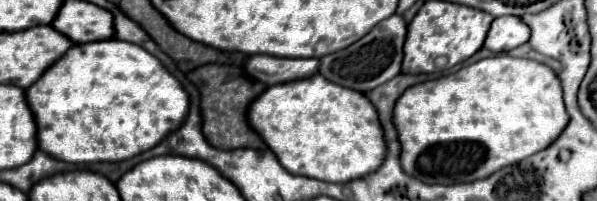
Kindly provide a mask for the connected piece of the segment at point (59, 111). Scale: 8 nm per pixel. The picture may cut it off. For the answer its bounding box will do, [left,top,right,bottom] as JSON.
[26,39,190,163]

